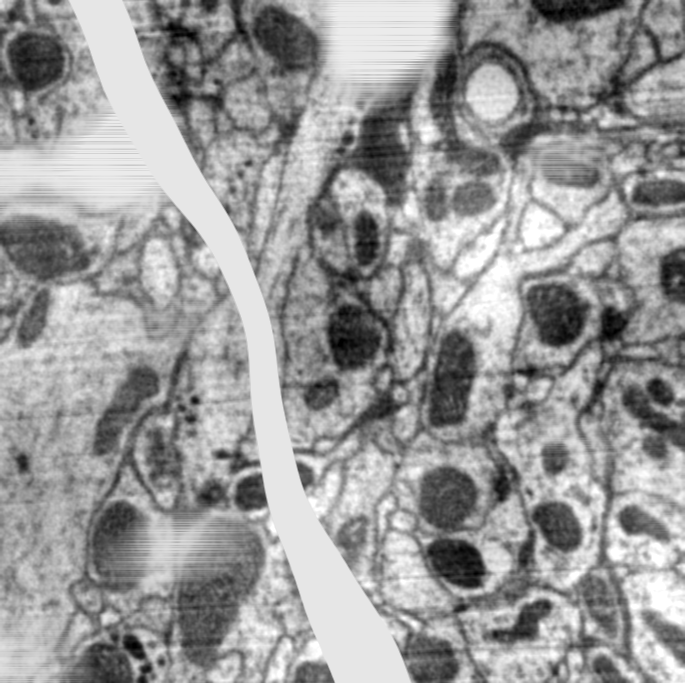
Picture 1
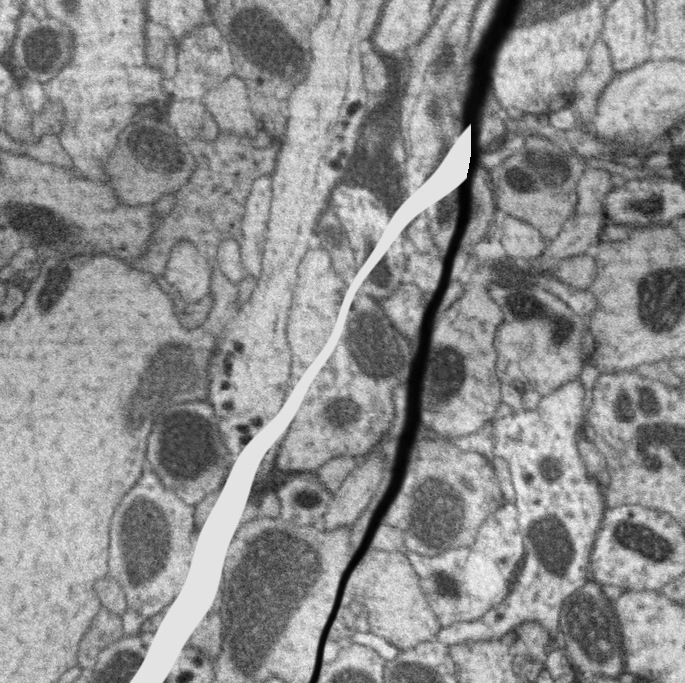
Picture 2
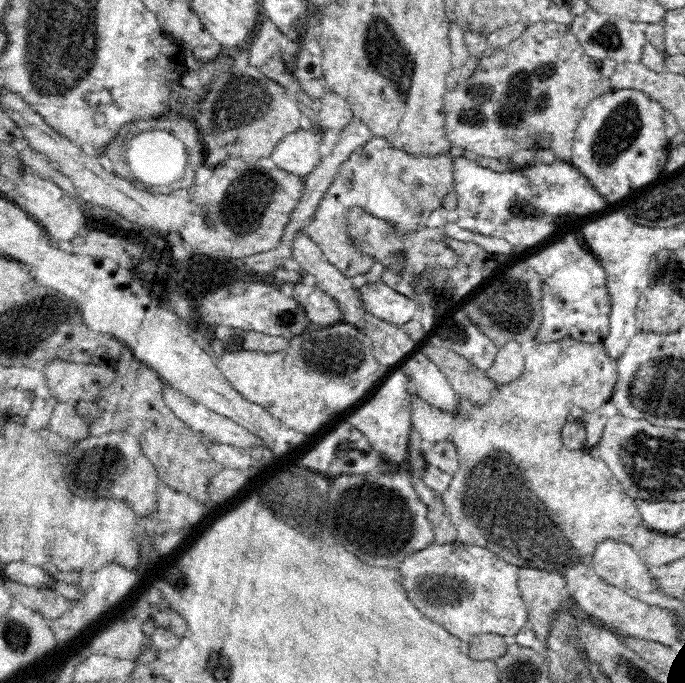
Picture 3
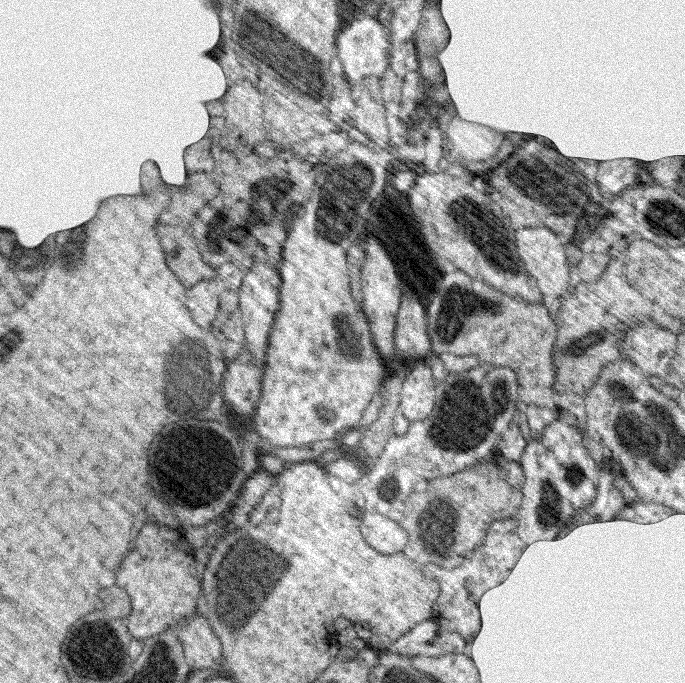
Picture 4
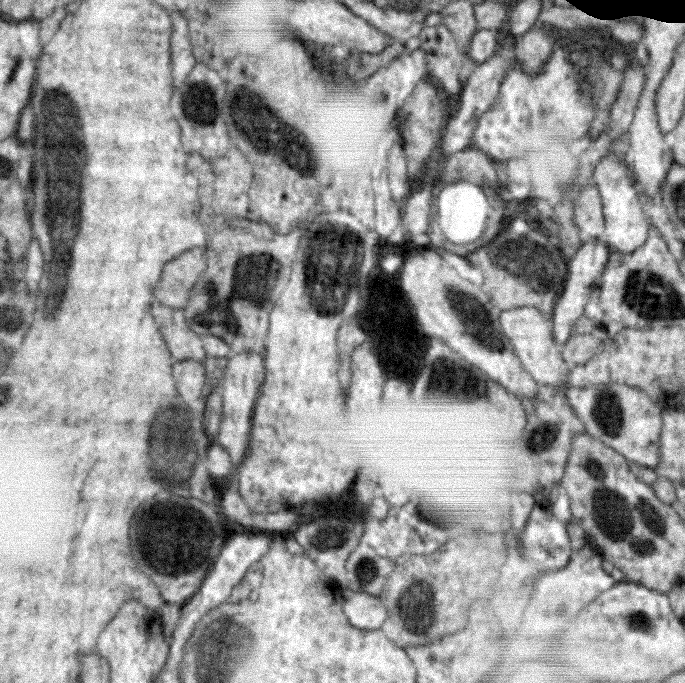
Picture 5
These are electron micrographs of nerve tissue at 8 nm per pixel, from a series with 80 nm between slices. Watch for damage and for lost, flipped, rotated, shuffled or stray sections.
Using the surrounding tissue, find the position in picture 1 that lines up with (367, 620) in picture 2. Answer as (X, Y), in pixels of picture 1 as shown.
(385, 597)

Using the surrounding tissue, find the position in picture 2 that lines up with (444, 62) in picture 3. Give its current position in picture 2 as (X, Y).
(671, 360)

